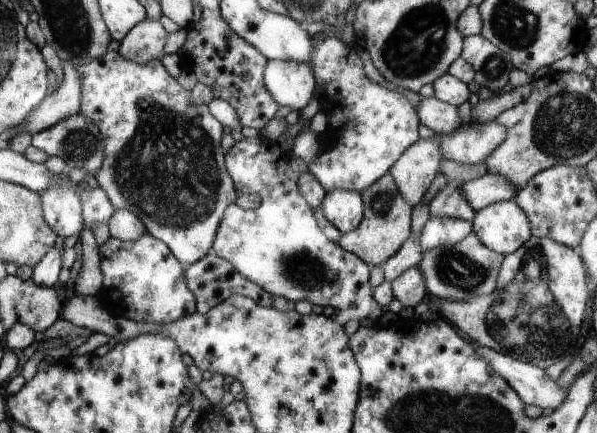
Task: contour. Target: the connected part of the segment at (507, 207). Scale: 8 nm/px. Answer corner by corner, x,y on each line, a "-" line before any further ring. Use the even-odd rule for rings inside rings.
514,200
500,201
476,211
472,233
500,254
510,254
526,244
533,236
528,215

